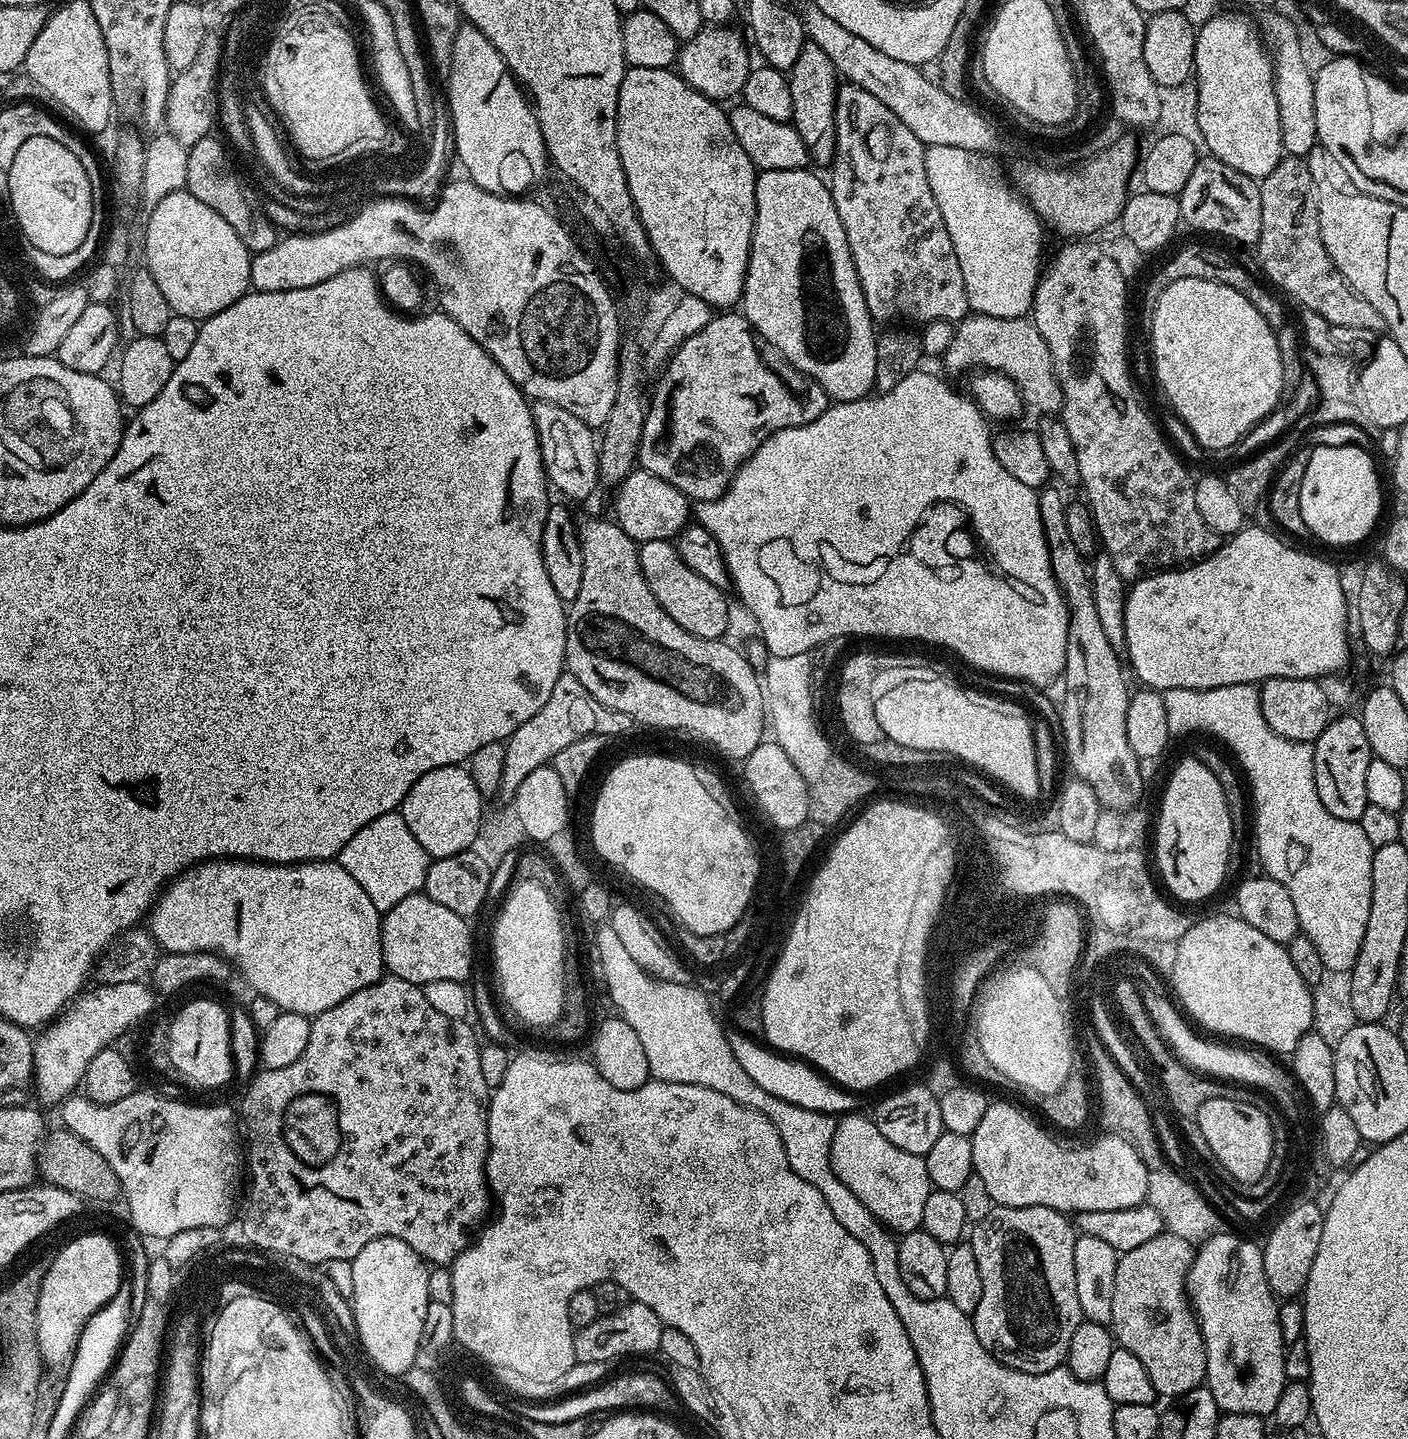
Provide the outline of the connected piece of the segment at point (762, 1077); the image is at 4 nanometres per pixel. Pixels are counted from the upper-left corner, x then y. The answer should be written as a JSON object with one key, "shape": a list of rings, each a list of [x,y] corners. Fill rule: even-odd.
{"shape":[[[739,1030],[728,1032],[730,1050],[734,1050],[734,1058],[762,1090],[774,1094],[774,1098],[782,1098],[794,1106],[802,1106],[806,1110],[818,1110],[829,1114],[852,1114],[857,1111],[860,1100],[855,1091],[841,1088],[839,1084],[833,1084],[822,1072],[816,1071],[811,1064],[793,1058],[787,1054],[781,1054],[771,1047],[765,1046],[759,1039],[745,1036]]]}

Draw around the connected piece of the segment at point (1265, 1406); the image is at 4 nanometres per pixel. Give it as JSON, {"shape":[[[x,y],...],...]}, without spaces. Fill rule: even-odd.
{"shape":[[[1231,1230],[1211,1236],[1195,1249],[1192,1269],[1188,1271],[1188,1290],[1196,1320],[1200,1323],[1204,1335],[1206,1386],[1214,1394],[1214,1402],[1220,1407],[1221,1413],[1271,1417],[1286,1383],[1286,1345],[1282,1338],[1282,1328],[1279,1326],[1280,1304],[1266,1282],[1263,1247],[1244,1236],[1235,1236]]]}

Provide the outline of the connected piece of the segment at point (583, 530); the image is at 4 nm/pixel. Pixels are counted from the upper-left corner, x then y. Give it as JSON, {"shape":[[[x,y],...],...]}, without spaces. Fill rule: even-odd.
{"shape":[[[581,519],[578,531],[582,550],[582,586],[578,589],[578,598],[571,601],[570,607],[567,609],[568,629],[566,630],[566,654],[564,655],[567,671],[574,678],[578,678],[578,682],[582,682],[582,686],[586,686],[586,690],[590,690],[590,694],[594,694],[594,698],[598,698],[598,702],[602,702],[602,706],[610,706],[610,710],[618,710],[622,714],[626,714],[637,725],[649,724],[652,728],[681,728],[684,732],[693,732],[698,739],[713,744],[722,755],[729,756],[736,762],[744,761],[766,736],[766,697],[757,669],[755,672],[751,662],[740,653],[743,651],[739,647],[729,644],[727,639],[698,638],[694,634],[690,634],[690,630],[682,630],[682,626],[678,626],[678,622],[674,622],[674,618],[670,618],[670,614],[666,614],[666,610],[662,610],[662,606],[658,606],[658,598],[654,598],[654,594],[650,594],[650,586],[646,586],[646,578],[642,574],[640,549],[636,541],[628,537],[626,530],[622,530],[615,519],[584,521]]]}

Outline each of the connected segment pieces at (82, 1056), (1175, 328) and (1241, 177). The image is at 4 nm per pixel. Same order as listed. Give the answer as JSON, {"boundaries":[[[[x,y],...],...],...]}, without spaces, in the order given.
{"boundaries":[[[[138,980],[100,984],[95,987],[81,992],[35,1037],[32,1046],[34,1096],[44,1104],[63,1105],[64,1101],[83,1085],[90,1058],[94,1058],[94,1054],[98,1054],[103,1048],[113,1047],[117,1043],[116,1039],[127,1028],[132,1028],[139,1020],[146,1019],[156,1004],[157,997],[153,989]]],[[[1178,278],[1178,282],[1170,282],[1170,286],[1166,286],[1159,296],[1155,297],[1153,304],[1156,305],[1152,308],[1152,360],[1156,363],[1156,380],[1160,383],[1165,398],[1172,403],[1171,411],[1180,416],[1204,450],[1228,448],[1231,444],[1239,445],[1252,428],[1277,410],[1279,400],[1282,400],[1282,358],[1273,325],[1268,324],[1266,318],[1258,314],[1255,306],[1242,294],[1238,294],[1238,290],[1230,286],[1222,286],[1218,282],[1206,282],[1202,278]]],[[[1215,158],[1197,159],[1194,174],[1180,191],[1180,215],[1185,225],[1200,232],[1213,232],[1240,244],[1255,246],[1262,234],[1262,198],[1260,185],[1253,177],[1226,166],[1226,162]]]]}

